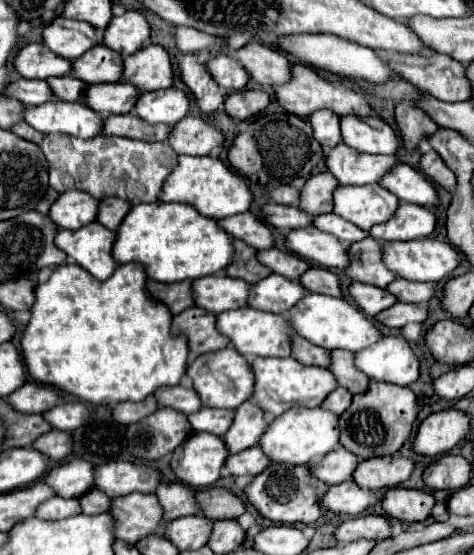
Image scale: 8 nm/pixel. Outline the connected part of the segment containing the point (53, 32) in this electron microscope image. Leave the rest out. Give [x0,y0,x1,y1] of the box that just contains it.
[43,17,101,59]

